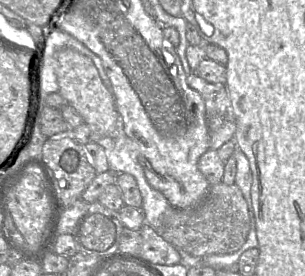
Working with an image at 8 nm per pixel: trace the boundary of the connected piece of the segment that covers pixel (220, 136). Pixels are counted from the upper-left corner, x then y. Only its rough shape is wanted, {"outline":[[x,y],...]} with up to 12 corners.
{"outline":[[194,73],[204,100],[210,148],[234,138],[236,119],[226,85]]}

